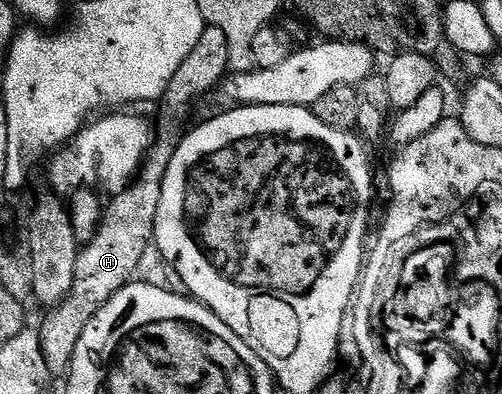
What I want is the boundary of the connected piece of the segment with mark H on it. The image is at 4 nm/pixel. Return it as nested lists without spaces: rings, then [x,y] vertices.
[[[204,25],[201,40],[197,40],[193,52],[185,56],[181,68],[177,68],[173,80],[169,80],[169,88],[165,88],[163,93],[161,107],[171,118],[157,126],[157,133],[138,167],[137,176],[132,177],[120,194],[110,199],[108,206],[106,203],[95,233],[86,239],[77,256],[73,288],[67,293],[67,298],[44,313],[47,315],[43,318],[43,327],[38,327],[37,333],[44,364],[52,375],[63,376],[70,371],[77,340],[81,340],[81,332],[85,332],[89,320],[93,320],[96,312],[136,277],[135,269],[142,264],[147,245],[150,247],[155,237],[157,204],[161,200],[165,172],[181,141],[181,129],[175,118],[185,117],[187,109],[206,90],[214,91],[227,77],[229,65],[229,44],[225,41],[225,32],[216,26]]]

